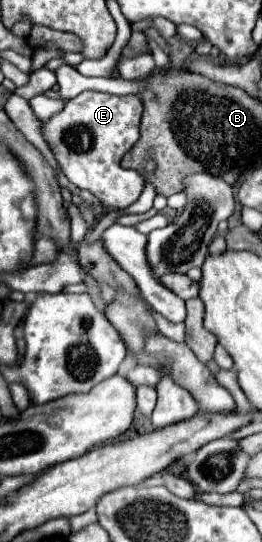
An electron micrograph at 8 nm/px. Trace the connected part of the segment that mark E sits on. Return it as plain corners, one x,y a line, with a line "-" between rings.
84,91
70,99
64,109
54,113
48,121
42,121
42,135
70,183
88,189
110,209
126,209
138,201
144,189
142,175
120,167
124,153
128,153
140,139
140,117
142,101
134,95

